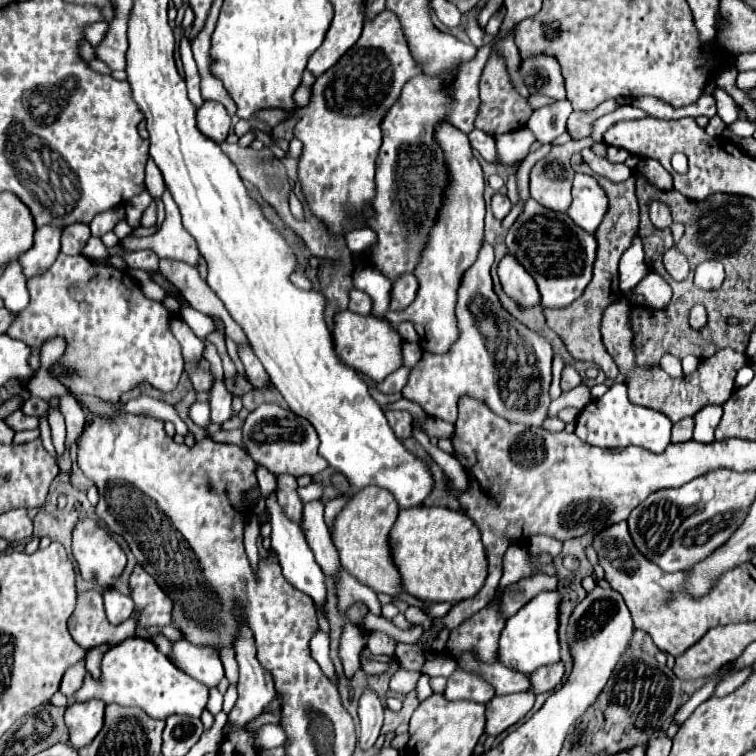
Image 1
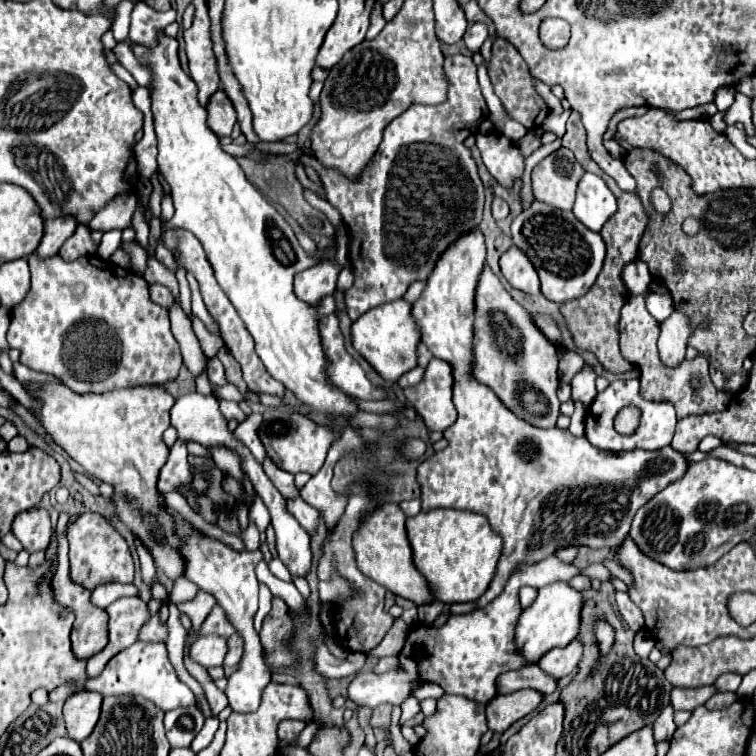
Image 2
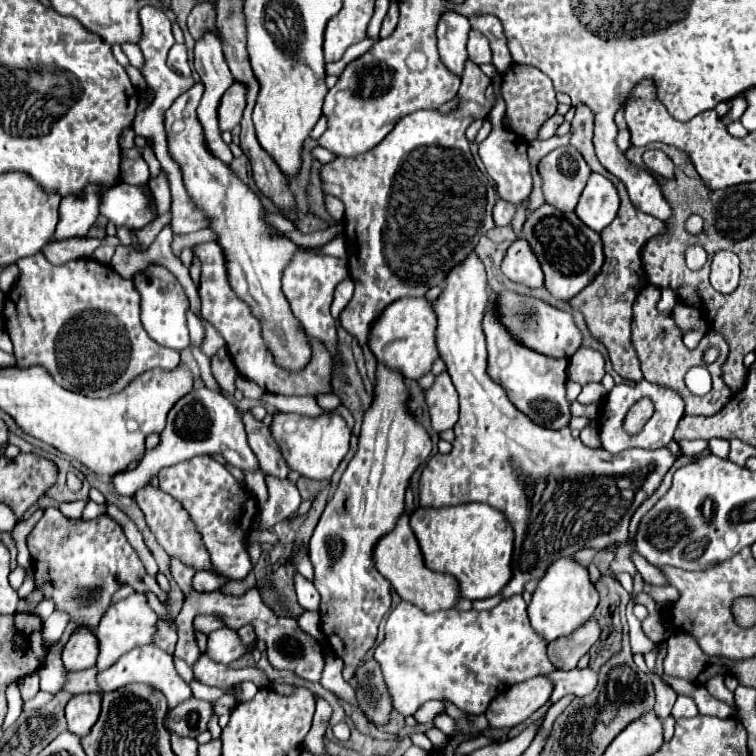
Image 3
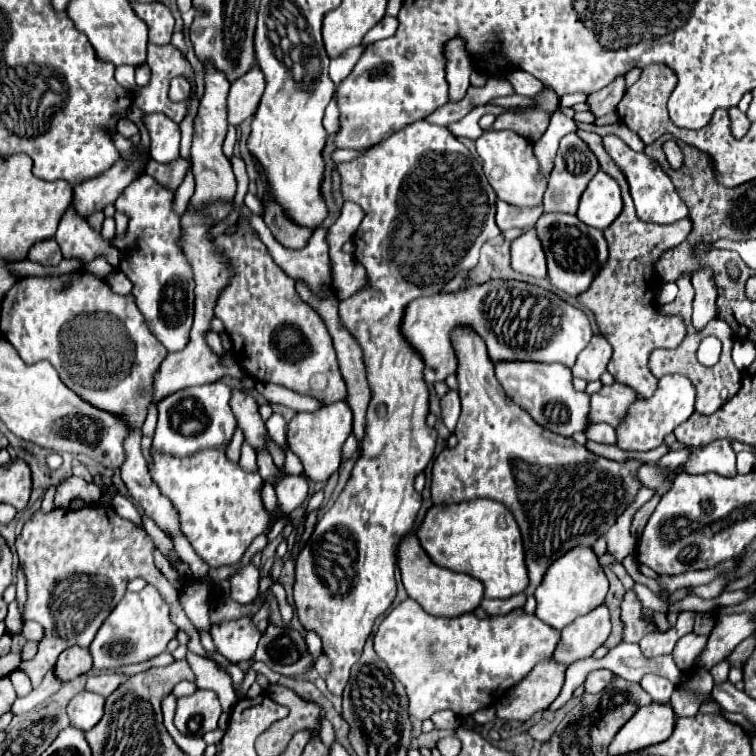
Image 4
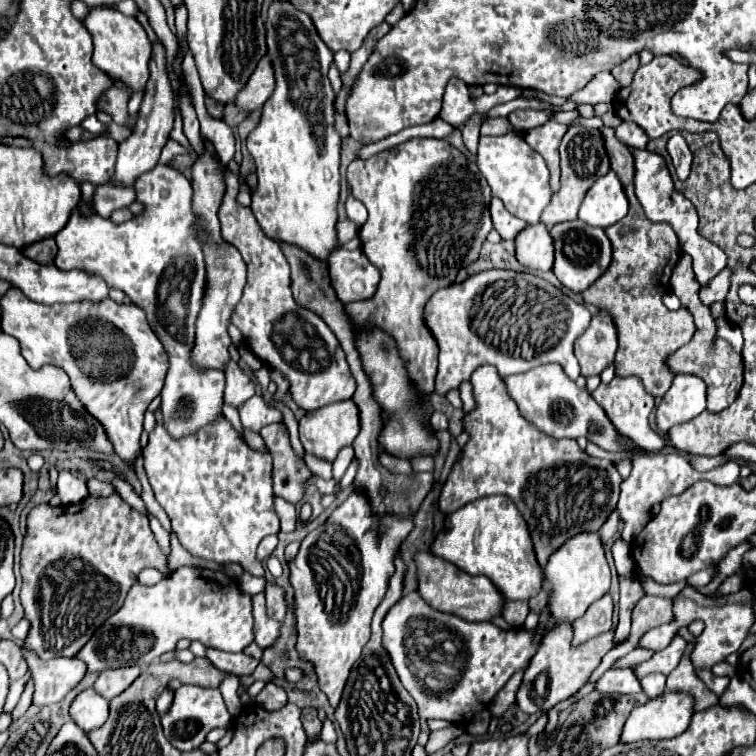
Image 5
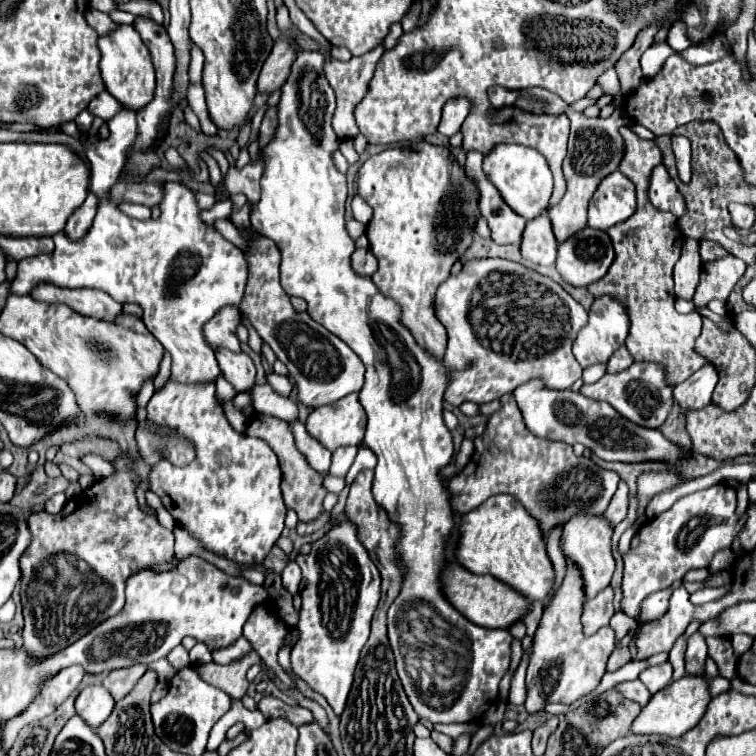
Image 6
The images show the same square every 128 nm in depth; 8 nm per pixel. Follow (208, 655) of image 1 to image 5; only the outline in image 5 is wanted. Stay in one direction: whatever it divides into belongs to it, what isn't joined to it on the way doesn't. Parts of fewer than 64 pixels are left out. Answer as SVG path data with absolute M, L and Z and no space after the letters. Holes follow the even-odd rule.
M184 566L154 586L136 582L124 606L94 632L92 640L80 648L76 658L84 660L90 672L122 666L146 668L152 660L176 650L182 638L200 640L206 648L222 652L242 652L254 640L250 606L252 596L242 592L234 578L212 572L212 580L208 580L200 568Z

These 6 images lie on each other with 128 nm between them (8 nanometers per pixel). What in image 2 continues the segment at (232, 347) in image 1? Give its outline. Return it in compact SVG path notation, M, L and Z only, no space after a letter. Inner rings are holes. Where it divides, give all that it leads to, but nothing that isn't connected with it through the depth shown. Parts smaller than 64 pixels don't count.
M188 272L188 282L190 282L190 290L192 290L192 312L206 324L206 328L210 330L210 332L214 332L214 334L220 334L218 330L216 330L216 322L212 322L212 318L208 316L208 310L206 310L206 306L204 306L204 302L202 302L202 296L200 296L200 290L198 290L198 282L196 282L196 278L192 276L192 272Z

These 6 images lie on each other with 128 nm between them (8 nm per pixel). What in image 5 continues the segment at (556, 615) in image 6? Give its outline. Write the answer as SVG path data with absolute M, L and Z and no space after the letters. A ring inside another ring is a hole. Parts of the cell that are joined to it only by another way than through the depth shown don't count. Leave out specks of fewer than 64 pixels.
M554 622L554 628L542 638L536 656L524 674L524 682L518 690L518 706L526 714L548 712L558 702L574 696L598 668L602 656L614 648L614 630L604 632L586 644L572 646L572 622Z

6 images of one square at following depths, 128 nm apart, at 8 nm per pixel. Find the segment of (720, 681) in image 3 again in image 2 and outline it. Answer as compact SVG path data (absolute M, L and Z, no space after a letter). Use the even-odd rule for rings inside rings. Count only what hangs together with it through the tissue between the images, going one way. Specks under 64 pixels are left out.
M700 686L700 688L674 688L670 694L674 710L694 710L696 706L702 706L708 698L716 694L716 686Z

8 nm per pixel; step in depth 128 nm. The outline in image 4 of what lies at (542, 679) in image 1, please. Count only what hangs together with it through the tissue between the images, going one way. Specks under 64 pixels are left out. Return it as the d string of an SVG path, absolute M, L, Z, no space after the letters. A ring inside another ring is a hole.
M598 606L596 610L580 616L562 630L562 638L554 650L554 658L566 664L588 658L594 654L598 646L606 642L608 634L610 612L606 606Z

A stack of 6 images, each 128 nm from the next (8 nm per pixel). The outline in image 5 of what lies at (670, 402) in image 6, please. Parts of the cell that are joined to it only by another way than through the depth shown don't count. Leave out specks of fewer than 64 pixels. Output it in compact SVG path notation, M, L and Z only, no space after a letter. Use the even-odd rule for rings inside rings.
M616 376L610 384L600 384L594 392L592 392L592 398L604 406L608 418L618 426L618 432L624 432L624 436L632 438L636 444L640 444L642 448L646 450L660 450L664 448L664 438L658 436L652 428L650 428L650 414L656 406L656 400L652 394L648 394L642 386L642 380L640 378L622 378L622 376Z

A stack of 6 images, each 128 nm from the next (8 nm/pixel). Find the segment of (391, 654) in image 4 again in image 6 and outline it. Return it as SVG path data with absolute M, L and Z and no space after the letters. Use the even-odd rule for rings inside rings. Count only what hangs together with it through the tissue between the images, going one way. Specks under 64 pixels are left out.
M300 50L298 60L292 66L292 74L282 86L278 130L274 140L262 150L266 164L260 182L262 198L254 206L250 222L258 234L276 242L282 254L280 282L286 294L306 300L306 312L312 320L318 320L318 324L322 324L328 332L344 340L366 366L366 382L358 400L368 416L364 446L368 446L378 458L372 494L374 500L384 506L388 518L400 526L396 560L404 580L398 598L388 610L388 638L408 700L422 720L430 720L434 724L472 722L478 720L498 696L498 684L510 666L512 634L508 630L488 630L472 624L442 594L442 574L450 564L446 554L448 540L454 532L450 490L440 476L440 470L450 464L454 454L452 434L442 420L448 368L444 368L442 358L432 356L432 352L422 348L414 336L408 334L400 320L400 306L392 298L386 298L368 276L360 276L352 268L350 256L356 246L348 236L344 220L348 186L346 176L340 174L332 162L332 152L340 146L332 130L336 96L328 86L322 64L322 54Z

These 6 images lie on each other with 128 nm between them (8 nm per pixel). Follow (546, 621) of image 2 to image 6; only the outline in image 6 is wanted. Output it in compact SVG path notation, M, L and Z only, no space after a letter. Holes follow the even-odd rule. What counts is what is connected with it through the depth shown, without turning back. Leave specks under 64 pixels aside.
M580 514L580 516L572 516L572 520L564 524L562 552L564 556L568 556L572 562L580 566L588 600L594 598L600 590L604 590L610 584L610 578L614 574L616 560L612 556L612 532L614 532L614 526L604 516Z

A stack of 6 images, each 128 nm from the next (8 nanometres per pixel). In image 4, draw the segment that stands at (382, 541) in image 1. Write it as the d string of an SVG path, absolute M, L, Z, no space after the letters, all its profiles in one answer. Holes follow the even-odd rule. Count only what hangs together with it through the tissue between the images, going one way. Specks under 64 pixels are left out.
M408 534L398 546L398 566L402 570L402 582L408 596L422 604L428 614L434 616L462 616L474 612L484 598L484 584L468 574L458 574L448 568L436 566L414 534Z

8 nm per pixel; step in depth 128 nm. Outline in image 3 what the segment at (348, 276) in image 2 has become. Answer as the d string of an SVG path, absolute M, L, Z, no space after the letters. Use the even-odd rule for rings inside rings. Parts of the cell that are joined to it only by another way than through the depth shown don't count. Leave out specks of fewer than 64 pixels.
M348 277L338 284L334 291L334 298L330 307L330 311L334 318L338 318L338 314L344 310L348 302L352 299L354 293L354 282Z

